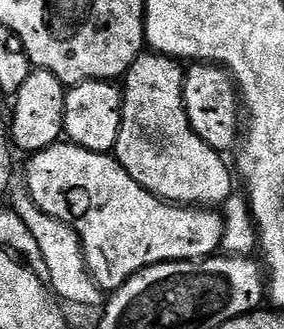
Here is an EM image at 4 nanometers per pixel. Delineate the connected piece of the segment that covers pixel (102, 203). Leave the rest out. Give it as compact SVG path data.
M58 142L28 157L24 187L28 188L37 208L51 218L70 224L81 239L85 267L102 290L124 286L137 272L156 264L175 264L186 260L203 260L221 247L225 221L222 213L205 206L178 206L151 194L112 155L89 152L78 144Z

